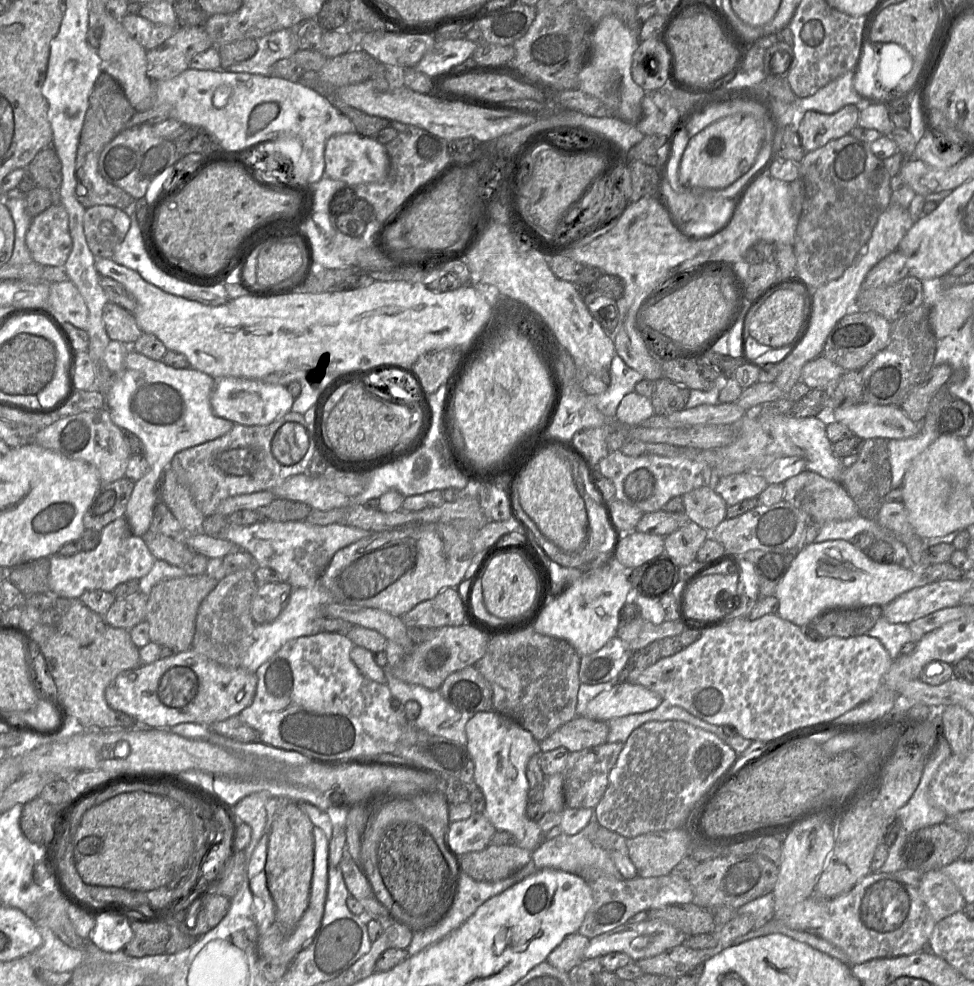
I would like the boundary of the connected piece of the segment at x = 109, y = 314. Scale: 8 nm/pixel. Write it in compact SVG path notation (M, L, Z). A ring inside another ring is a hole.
M114 303L104 306L103 322L109 338L125 345L133 345L143 333L133 313Z

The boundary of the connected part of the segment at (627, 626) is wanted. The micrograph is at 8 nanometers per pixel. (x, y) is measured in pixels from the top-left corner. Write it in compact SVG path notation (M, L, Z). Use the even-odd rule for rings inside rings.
M641 617L630 623L621 623L620 621L616 636L628 645L632 654L654 641L679 636L684 630L687 630L685 625L678 620L653 624Z

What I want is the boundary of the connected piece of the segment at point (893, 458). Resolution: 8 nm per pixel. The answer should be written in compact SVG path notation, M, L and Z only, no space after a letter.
M934 420L920 422L920 432L911 438L889 439L889 463L891 471L891 488L901 487L906 470L912 460L922 453L940 433Z

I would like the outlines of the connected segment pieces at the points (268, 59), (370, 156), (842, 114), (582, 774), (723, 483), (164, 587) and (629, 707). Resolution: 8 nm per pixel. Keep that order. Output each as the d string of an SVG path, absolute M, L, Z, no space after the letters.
M285 28L269 35L255 39L257 52L251 58L233 64L220 70L229 72L270 75L270 68L279 60L292 57L297 51L297 45L290 28Z
M356 133L331 136L325 145L325 176L342 181L349 187L383 182L389 171L389 157L385 145Z
M846 105L833 114L809 110L796 123L795 131L805 152L813 151L850 133L857 126L859 109Z
M606 742L570 753L566 766L562 771L566 807L572 809L591 808L594 810L608 787L610 771L614 767L622 749L623 744L620 742Z
M739 473L715 480L713 489L731 506L745 499L758 497L767 486L761 473Z
M205 574L186 575L159 582L148 594L145 621L149 624L150 642L168 647L175 653L191 648L198 609L205 597L215 588L218 581Z
M616 681L611 689L589 701L585 717L606 722L612 718L654 710L662 700L658 693L642 685Z

